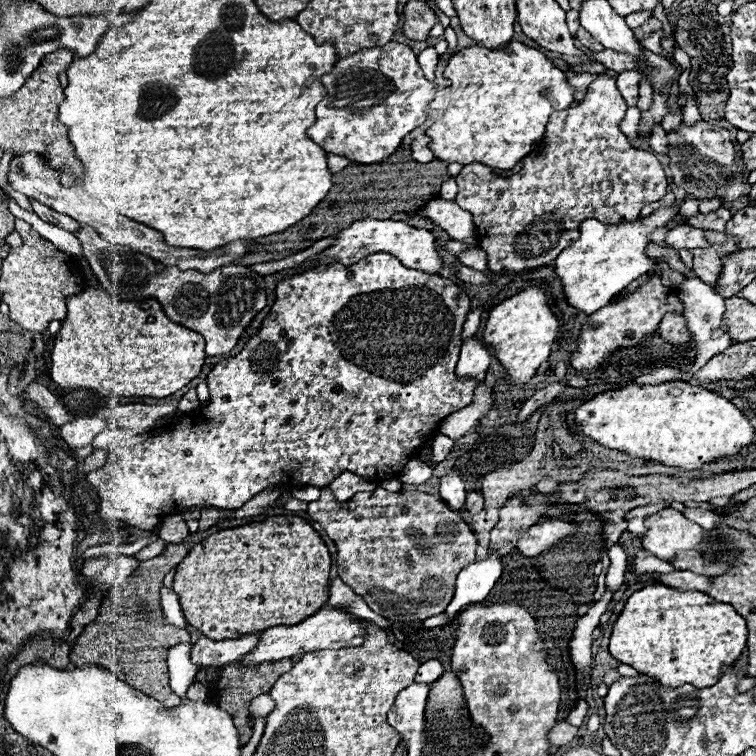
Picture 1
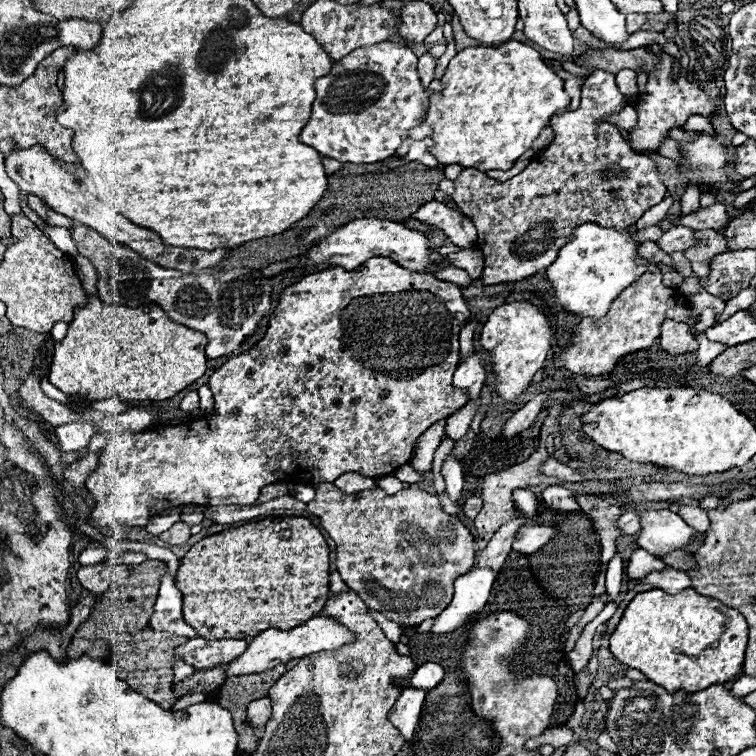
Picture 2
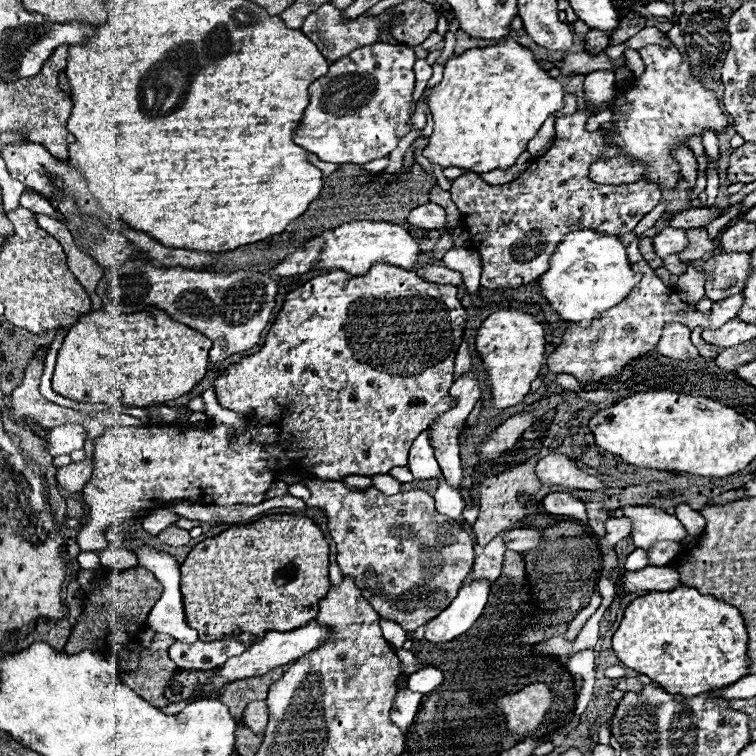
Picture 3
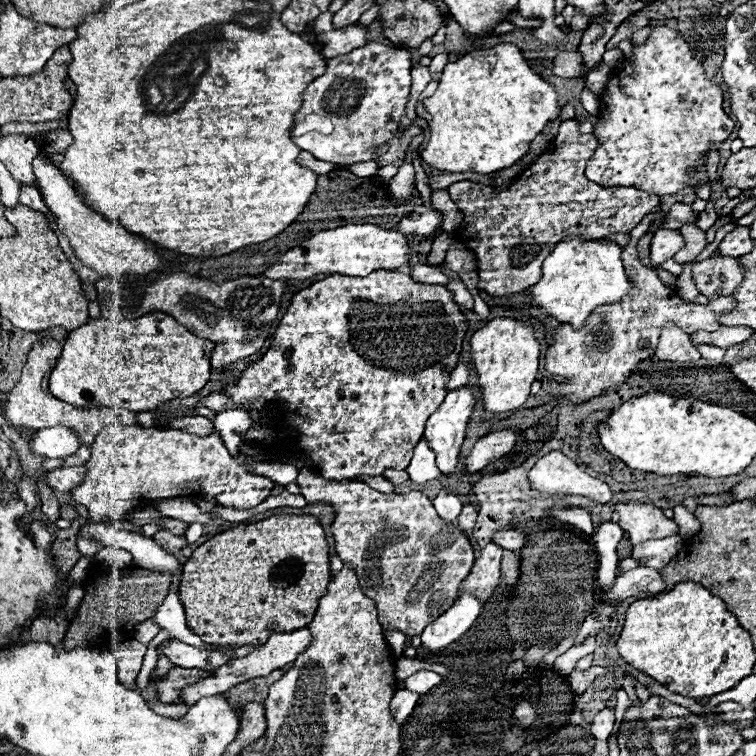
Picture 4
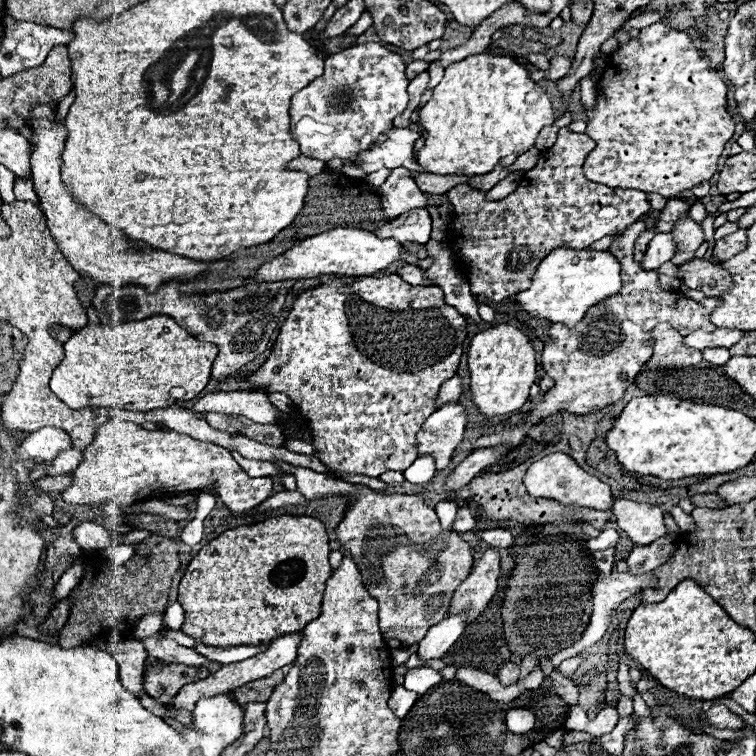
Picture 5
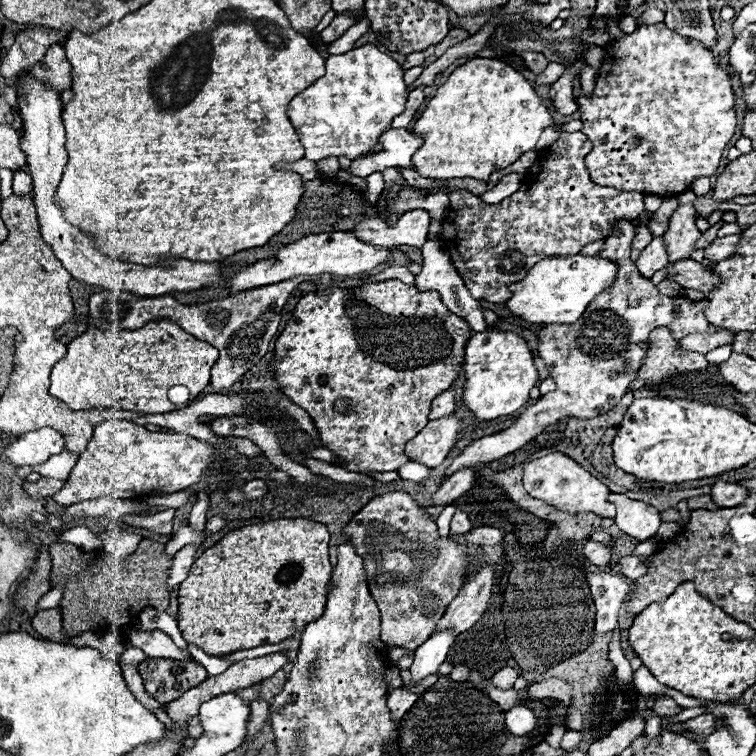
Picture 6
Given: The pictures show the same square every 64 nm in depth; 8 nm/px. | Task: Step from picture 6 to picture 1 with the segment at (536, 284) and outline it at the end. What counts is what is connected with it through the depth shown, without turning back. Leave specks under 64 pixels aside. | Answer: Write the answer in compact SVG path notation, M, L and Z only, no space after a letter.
M670 206L654 212L646 220L622 222L622 224L602 224L598 220L584 220L580 224L580 238L574 240L560 256L554 260L554 272L562 282L564 298L570 306L582 310L584 314L594 314L618 296L630 282L644 276L656 262L644 256L644 248L650 242L648 234L654 228L664 228L666 222L676 216L678 206Z

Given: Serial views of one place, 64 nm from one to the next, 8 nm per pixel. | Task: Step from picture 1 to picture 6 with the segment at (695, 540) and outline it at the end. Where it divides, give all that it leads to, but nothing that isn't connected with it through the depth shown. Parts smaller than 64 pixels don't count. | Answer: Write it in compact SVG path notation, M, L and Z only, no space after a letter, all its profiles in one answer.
M614 492L608 496L608 502L612 502L616 506L616 512L618 512L616 526L624 534L628 534L640 542L650 540L656 534L656 530L660 526L660 512L654 506L650 506L642 500L632 500L624 494L614 494Z

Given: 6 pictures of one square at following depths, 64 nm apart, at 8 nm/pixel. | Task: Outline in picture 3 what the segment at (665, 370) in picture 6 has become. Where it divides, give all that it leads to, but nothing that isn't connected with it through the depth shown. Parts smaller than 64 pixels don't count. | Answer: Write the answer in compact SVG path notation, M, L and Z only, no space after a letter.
M670 322L664 326L662 338L658 342L656 352L660 356L672 358L672 360L692 360L698 358L696 346L690 342L690 330L684 328L678 322Z

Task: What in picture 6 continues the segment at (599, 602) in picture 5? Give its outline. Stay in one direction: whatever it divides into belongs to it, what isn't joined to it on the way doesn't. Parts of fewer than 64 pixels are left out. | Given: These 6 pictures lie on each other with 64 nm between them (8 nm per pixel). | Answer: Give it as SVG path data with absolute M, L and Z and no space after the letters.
M586 572L596 604L596 636L618 628L618 610L630 592L628 578L610 572Z

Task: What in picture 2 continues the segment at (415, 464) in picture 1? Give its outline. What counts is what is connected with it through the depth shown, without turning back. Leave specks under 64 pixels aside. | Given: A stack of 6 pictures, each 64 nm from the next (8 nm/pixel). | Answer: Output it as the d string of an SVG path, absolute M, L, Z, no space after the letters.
M404 464L404 466L400 466L398 470L394 470L394 476L396 476L400 482L406 482L406 484L414 484L414 482L420 482L424 474L416 472L416 470L414 470L410 464Z

